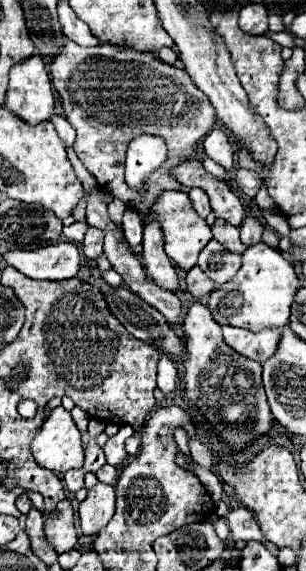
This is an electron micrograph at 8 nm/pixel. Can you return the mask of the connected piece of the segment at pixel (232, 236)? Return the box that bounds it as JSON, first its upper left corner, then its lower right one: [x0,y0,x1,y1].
[213,218,245,254]

